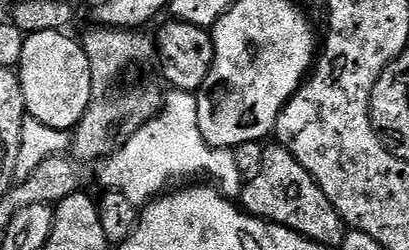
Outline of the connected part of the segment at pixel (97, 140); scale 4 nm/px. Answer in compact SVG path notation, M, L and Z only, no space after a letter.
M103 27L98 31L100 33L87 33L81 37L83 50L91 64L91 91L94 100L80 119L73 137L74 152L84 153L89 160L96 160L95 162L110 157L122 145L129 143L129 139L133 139L133 135L137 135L137 131L141 131L141 127L145 127L145 123L152 121L161 111L165 96L164 90L159 90L155 85L139 85L136 89L123 89L115 94L115 84L123 69L131 69L156 56L155 42L150 36L146 37L146 32L134 29Z

